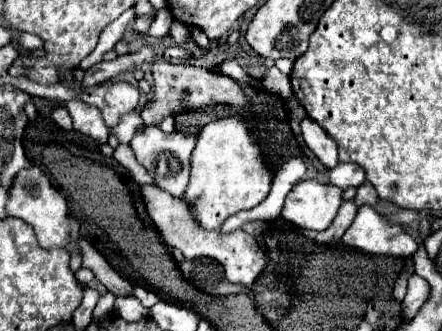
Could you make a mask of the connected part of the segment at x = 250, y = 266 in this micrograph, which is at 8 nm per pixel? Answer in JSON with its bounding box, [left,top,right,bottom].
[141,185,269,287]

